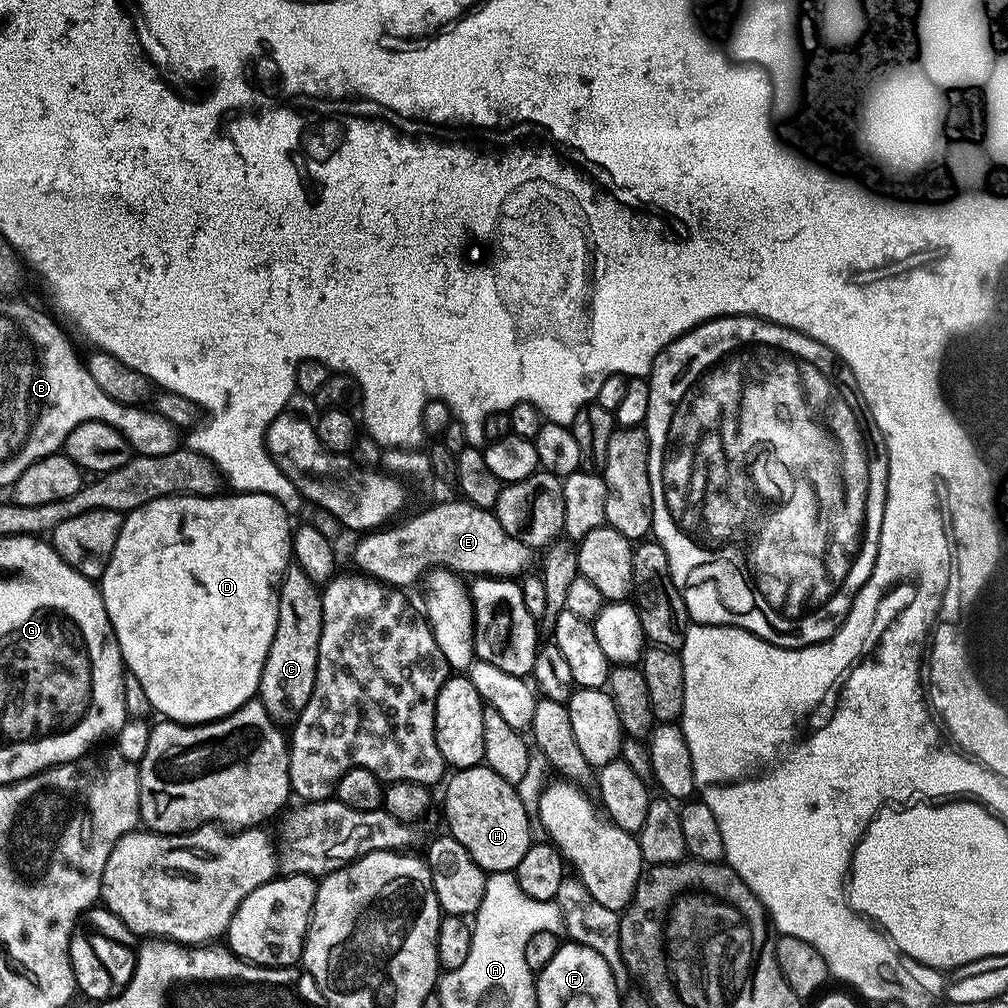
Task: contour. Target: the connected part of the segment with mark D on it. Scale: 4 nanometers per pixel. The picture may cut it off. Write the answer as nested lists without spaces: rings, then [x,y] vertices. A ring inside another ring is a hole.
[[[236,492],[231,495],[160,496],[127,513],[120,527],[118,542],[114,542],[114,554],[98,581],[100,597],[114,626],[125,669],[142,682],[142,690],[146,690],[146,698],[150,698],[153,713],[161,712],[159,715],[163,719],[174,720],[178,724],[208,724],[212,720],[221,720],[257,695],[266,654],[270,650],[270,642],[274,642],[274,630],[278,626],[280,584],[294,560],[294,524],[290,522],[287,507],[275,500],[270,492]]]

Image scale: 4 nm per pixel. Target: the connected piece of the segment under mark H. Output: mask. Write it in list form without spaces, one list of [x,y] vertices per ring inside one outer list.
[[[478,763],[473,768],[453,771],[443,788],[447,835],[462,842],[466,854],[478,862],[485,874],[515,872],[518,862],[522,862],[522,854],[534,843],[528,822],[530,815],[519,798],[517,785],[506,782],[502,774],[494,774],[494,770]]]

